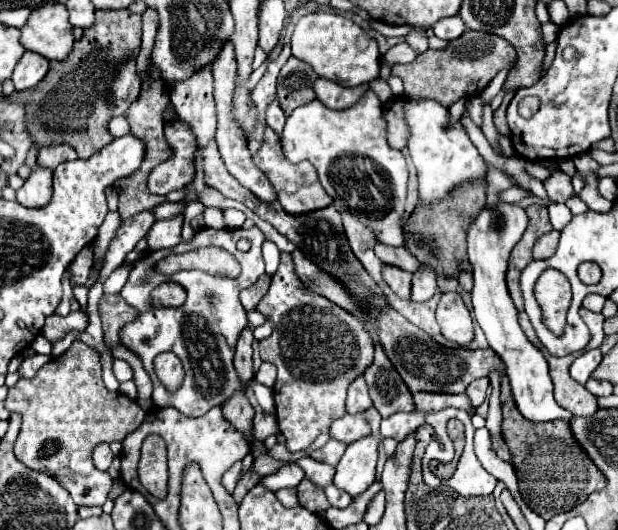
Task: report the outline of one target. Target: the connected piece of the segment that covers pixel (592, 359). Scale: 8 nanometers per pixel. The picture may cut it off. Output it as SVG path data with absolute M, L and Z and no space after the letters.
M588 350L588 352L582 352L570 366L570 376L580 382L580 384L586 384L586 380L590 378L590 374L594 372L594 368L600 364L602 356L600 356L600 350Z

